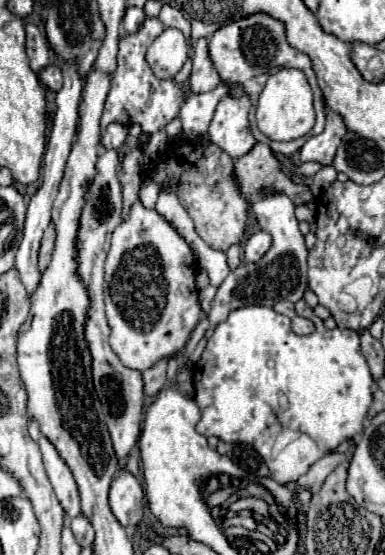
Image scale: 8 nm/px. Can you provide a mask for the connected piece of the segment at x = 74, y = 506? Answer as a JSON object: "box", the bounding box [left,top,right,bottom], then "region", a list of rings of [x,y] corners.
{"box":[38,436,80,518],"region":[[[40,436],[38,444],[40,444],[42,456],[44,456],[46,474],[54,486],[54,492],[56,492],[62,508],[66,510],[66,514],[70,518],[78,516],[80,514],[80,496],[78,496],[78,486],[76,486],[76,480],[74,480],[70,468],[66,466],[66,462],[60,458],[58,450],[46,436]]]}

